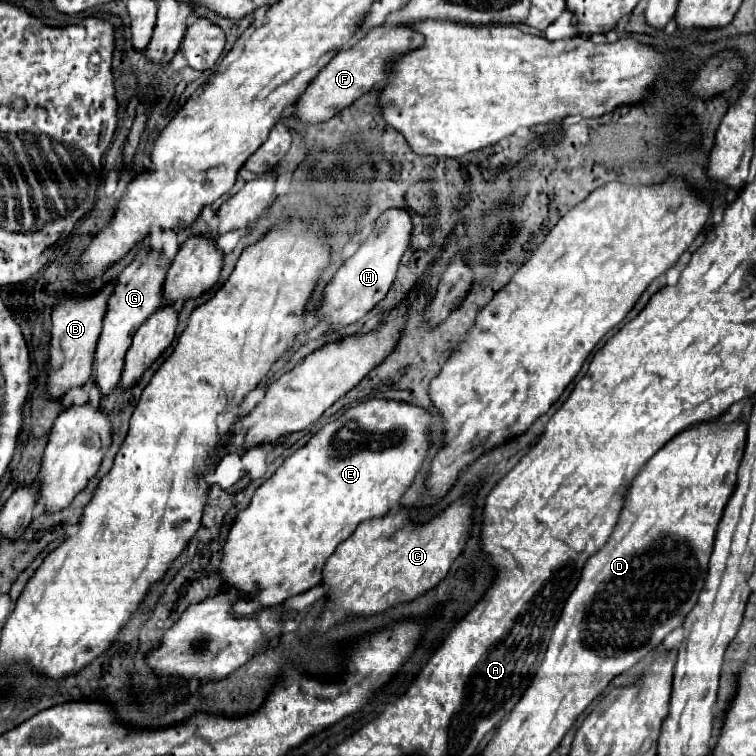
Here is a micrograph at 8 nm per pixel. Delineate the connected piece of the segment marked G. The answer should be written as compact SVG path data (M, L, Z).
M138 252L134 262L122 270L114 284L114 292L108 298L108 310L104 316L102 334L98 338L96 354L94 354L94 384L98 386L102 396L108 396L114 392L114 388L120 382L120 374L124 368L124 356L126 350L132 344L132 336L136 330L156 312L162 308L162 286L166 276L166 260L160 252Z

